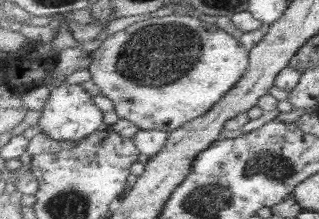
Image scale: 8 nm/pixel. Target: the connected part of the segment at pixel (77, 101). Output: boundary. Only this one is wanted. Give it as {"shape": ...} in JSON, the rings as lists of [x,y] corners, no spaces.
{"shape":[[[62,84],[51,88],[51,96],[41,111],[38,121],[41,131],[56,141],[80,141],[104,127],[104,111],[96,104],[95,97],[84,90],[81,84]]]}

